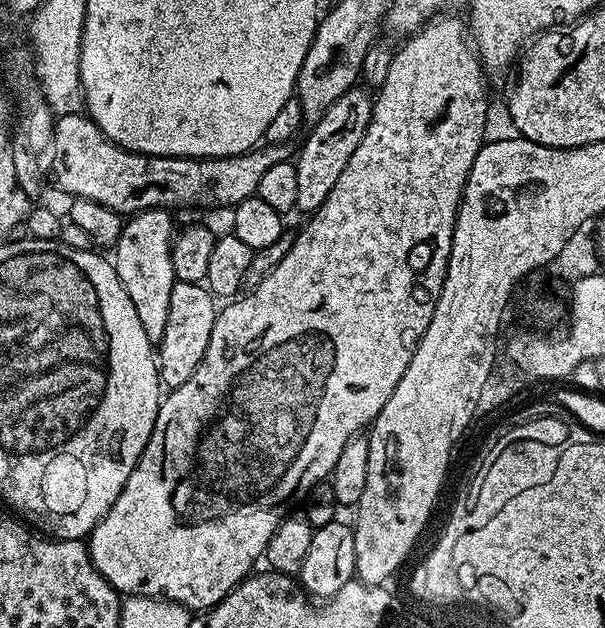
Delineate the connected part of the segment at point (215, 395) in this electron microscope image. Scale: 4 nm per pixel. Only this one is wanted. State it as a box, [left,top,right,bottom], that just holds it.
[86,16,487,612]

